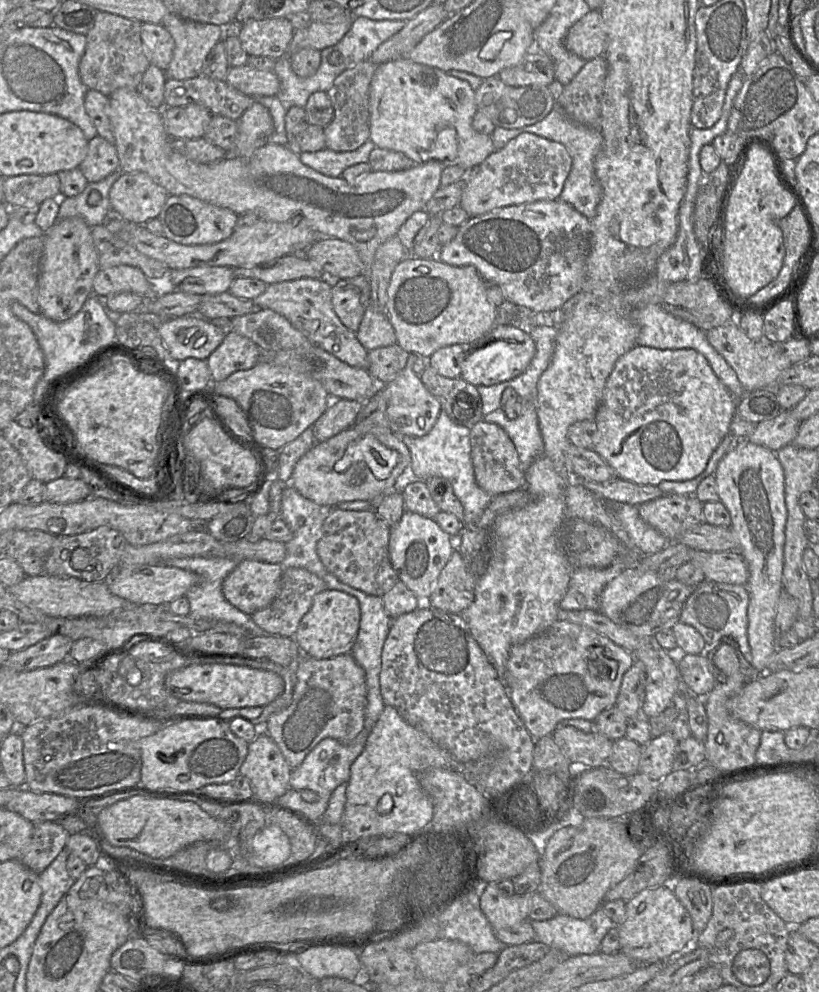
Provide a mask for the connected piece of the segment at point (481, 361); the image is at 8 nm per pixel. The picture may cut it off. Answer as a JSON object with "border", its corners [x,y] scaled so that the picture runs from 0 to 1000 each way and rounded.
{"border":[[[606,327],[596,337],[568,350],[562,380],[580,390],[621,384],[643,372],[653,354],[653,346],[645,335],[630,328]]]}

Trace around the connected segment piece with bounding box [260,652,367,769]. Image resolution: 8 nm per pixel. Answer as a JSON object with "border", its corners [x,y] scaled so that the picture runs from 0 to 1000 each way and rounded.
{"border":[[[368,657],[368,664],[360,670],[361,689],[354,711],[333,720],[317,738],[326,739],[339,751],[357,775],[365,773],[374,761],[396,744],[407,744],[418,750],[429,749],[441,738],[446,728],[448,692],[444,674],[429,658],[420,658],[403,664],[385,664]]]}

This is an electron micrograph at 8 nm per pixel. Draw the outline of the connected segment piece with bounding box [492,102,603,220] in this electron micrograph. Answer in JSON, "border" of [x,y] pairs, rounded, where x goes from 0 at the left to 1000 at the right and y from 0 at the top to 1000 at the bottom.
{"border":[[[680,105],[661,122],[636,129],[618,130],[606,128],[601,140],[606,152],[614,150],[621,142],[639,134],[648,134],[687,145],[698,158],[698,170],[683,199],[720,222],[729,217],[729,210],[735,200],[735,188],[726,174],[726,161],[735,150],[736,137],[731,129],[714,127],[697,120],[689,110]]]}

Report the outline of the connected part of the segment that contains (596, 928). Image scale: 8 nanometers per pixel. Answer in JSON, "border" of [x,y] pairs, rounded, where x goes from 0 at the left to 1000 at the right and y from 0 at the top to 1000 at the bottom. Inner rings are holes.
{"border":[[[736,913],[712,927],[680,921],[670,927],[647,928],[653,940],[652,950],[664,951],[692,964],[728,961],[741,940],[751,933]]]}

